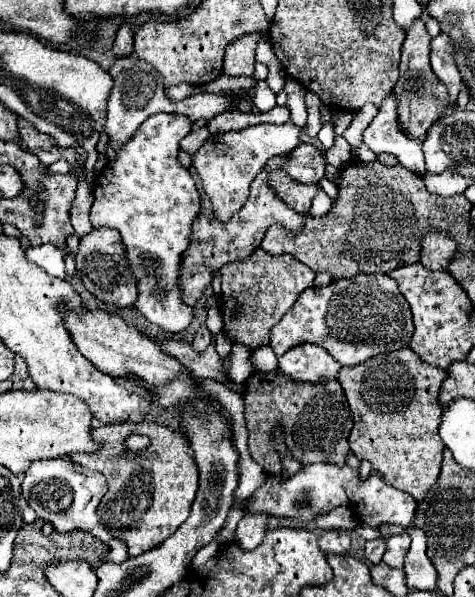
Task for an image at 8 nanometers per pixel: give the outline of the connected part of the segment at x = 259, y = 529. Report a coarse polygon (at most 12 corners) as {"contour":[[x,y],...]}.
{"contour":[[246,513],[234,541],[245,551],[263,540],[267,513]]}

